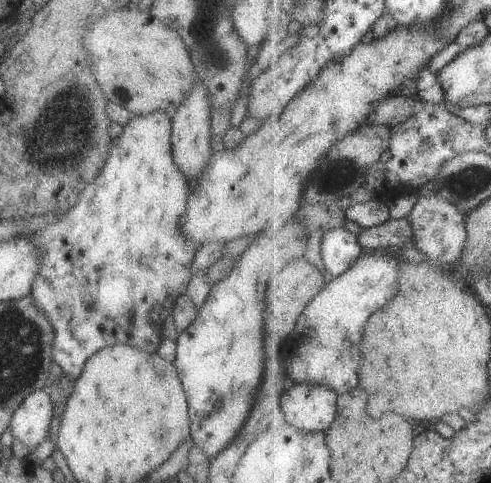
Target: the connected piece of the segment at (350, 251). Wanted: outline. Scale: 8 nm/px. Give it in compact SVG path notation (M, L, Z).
M348 229L330 230L321 243L322 255L329 276L336 278L346 273L360 259L365 247L360 243L357 233Z

